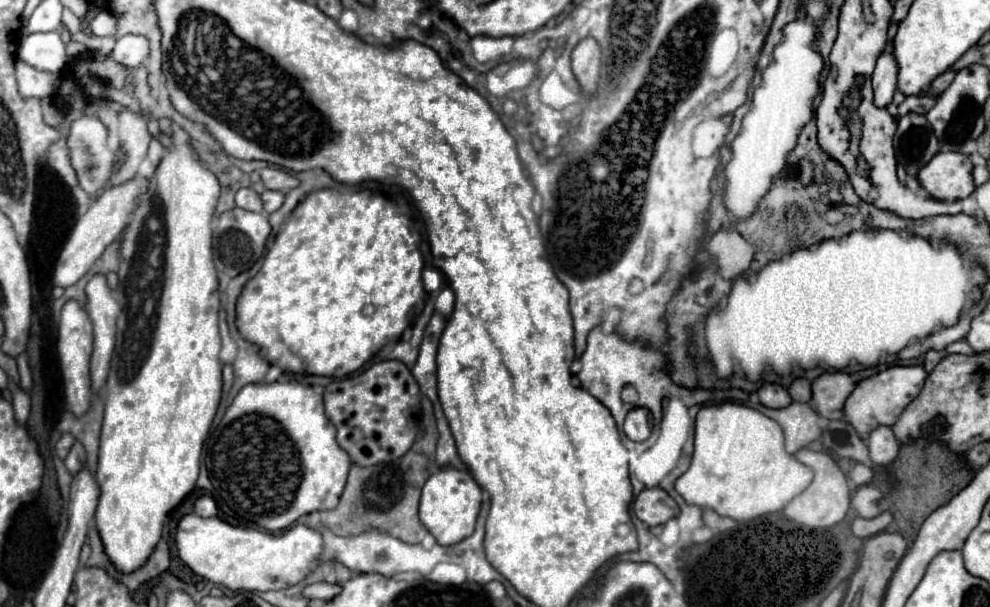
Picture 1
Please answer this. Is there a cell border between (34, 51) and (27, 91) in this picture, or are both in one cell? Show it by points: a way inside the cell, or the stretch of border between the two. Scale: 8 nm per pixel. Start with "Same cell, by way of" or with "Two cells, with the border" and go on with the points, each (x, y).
Two cells, with the border (17, 58), (23, 59), (25, 62), (28, 62), (28, 65), (32, 65), (36, 69), (49, 71), (58, 77)

